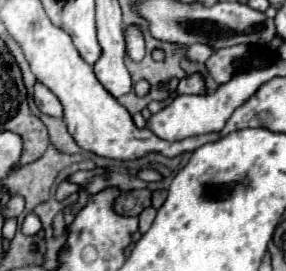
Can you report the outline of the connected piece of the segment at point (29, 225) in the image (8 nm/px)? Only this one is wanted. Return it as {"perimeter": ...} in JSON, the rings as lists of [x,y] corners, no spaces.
{"perimeter":[[[34,213],[26,215],[26,219],[24,219],[24,223],[22,223],[22,233],[24,233],[24,235],[38,235],[40,229],[42,229],[40,219],[38,219]]]}

